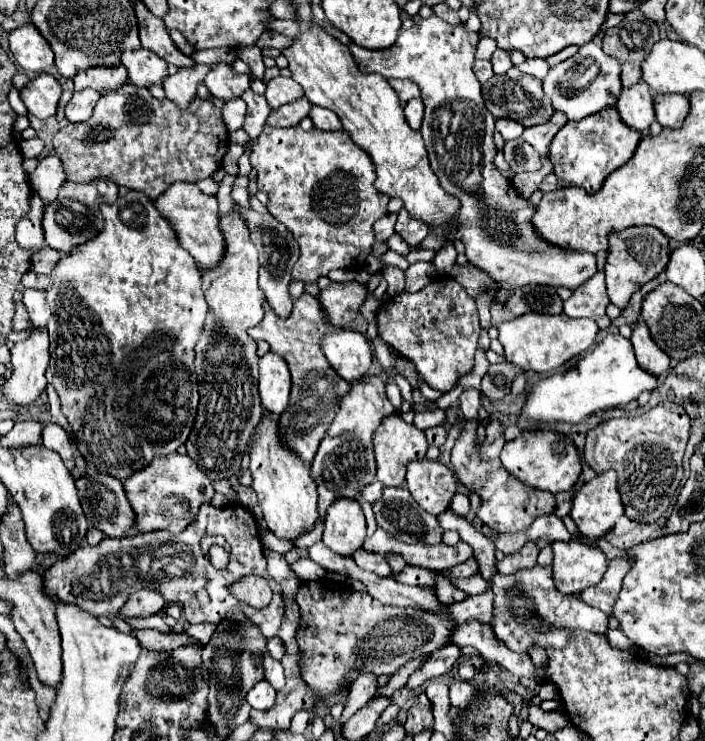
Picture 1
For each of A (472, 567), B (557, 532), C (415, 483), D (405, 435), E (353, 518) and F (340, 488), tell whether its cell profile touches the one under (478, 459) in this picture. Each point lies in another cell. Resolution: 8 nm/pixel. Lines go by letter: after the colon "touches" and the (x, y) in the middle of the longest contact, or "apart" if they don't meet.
A: apart
B: touches (537, 517)
C: touches (455, 477)
D: apart
E: apart
F: apart

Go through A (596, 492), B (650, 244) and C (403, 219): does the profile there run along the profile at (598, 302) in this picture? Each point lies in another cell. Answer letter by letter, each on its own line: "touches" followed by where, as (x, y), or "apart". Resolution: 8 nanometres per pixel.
A: apart
B: touches (605, 286)
C: apart

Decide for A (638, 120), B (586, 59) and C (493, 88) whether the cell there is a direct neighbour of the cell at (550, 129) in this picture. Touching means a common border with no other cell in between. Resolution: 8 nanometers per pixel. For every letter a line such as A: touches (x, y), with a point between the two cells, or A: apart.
A: apart
B: touches (563, 113)
C: touches (541, 123)

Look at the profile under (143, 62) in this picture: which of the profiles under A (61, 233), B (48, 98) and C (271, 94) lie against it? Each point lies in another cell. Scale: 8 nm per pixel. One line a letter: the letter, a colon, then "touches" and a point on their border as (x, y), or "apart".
A: apart
B: apart
C: apart

